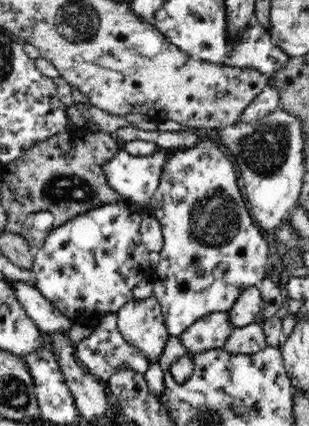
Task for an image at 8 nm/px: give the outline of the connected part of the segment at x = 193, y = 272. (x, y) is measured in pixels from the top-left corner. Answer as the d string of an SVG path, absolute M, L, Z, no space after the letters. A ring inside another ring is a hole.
M213 132L200 133L200 143L196 147L168 152L153 201L143 205L143 212L158 219L163 233L159 263L150 272L152 295L158 300L167 330L174 337L180 337L202 316L228 312L242 291L257 288L266 275L268 261L268 244L242 198L236 167Z

